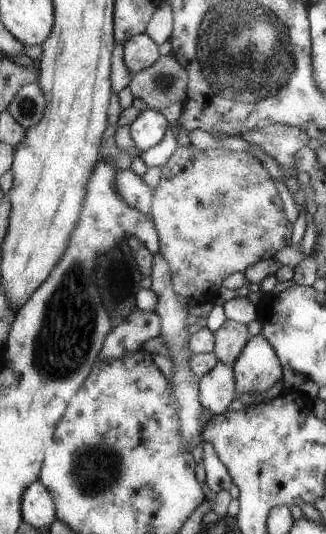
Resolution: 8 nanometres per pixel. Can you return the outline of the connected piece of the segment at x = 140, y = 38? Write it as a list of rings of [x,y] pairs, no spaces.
[[[146,34],[129,37],[122,43],[122,56],[126,70],[132,75],[140,69],[149,67],[160,55],[158,45]]]

